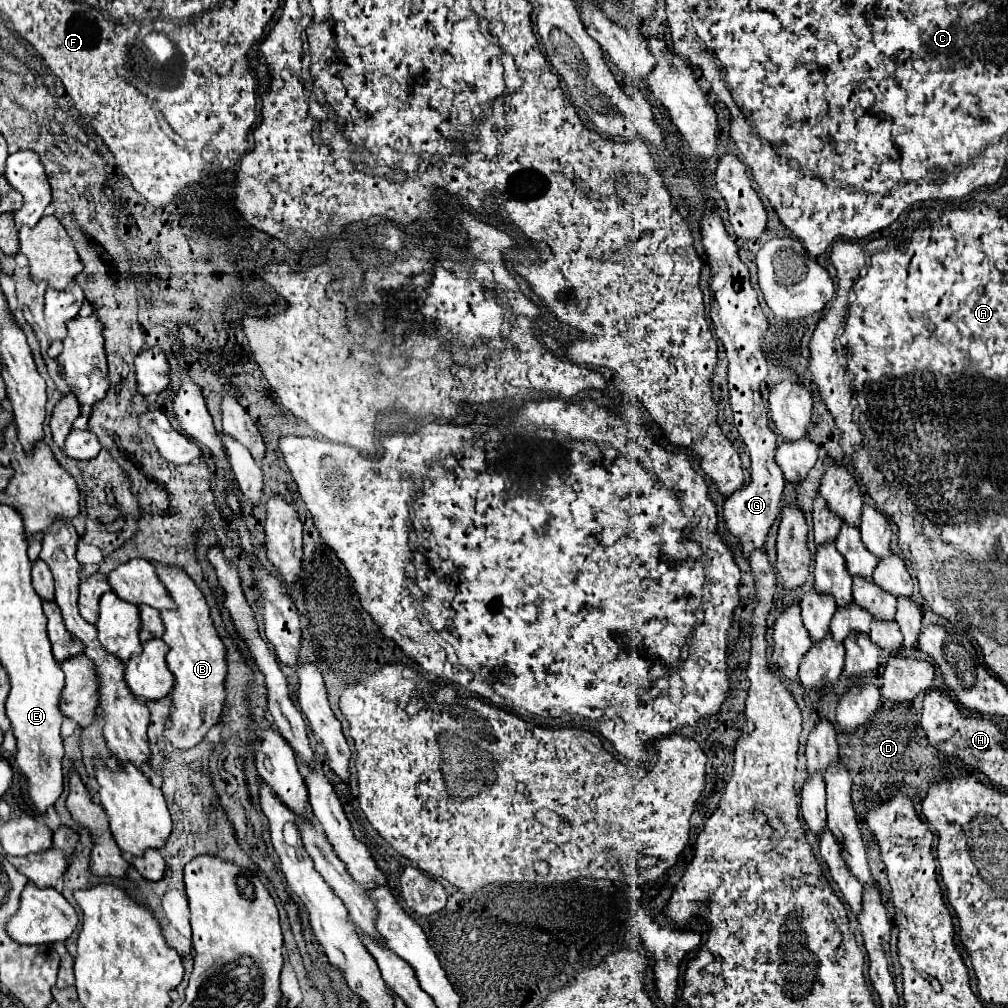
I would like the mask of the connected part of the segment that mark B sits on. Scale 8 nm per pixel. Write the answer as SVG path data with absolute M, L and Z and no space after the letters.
M164 564L156 568L162 584L166 584L170 596L178 604L178 610L162 612L162 620L166 626L166 634L162 636L162 640L170 646L166 662L176 678L172 690L170 716L164 724L164 736L172 746L188 750L200 744L202 738L208 734L208 730L220 720L220 712L226 700L226 674L228 674L226 646L222 644L222 638L218 636L212 624L206 598L196 588L194 580L188 578L186 572L182 572L180 568Z

